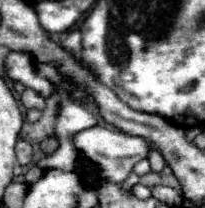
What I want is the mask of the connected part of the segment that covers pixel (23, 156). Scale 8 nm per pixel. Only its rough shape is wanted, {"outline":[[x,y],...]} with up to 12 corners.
{"outline":[[17,141],[19,165],[29,165],[33,149],[27,141]]}

